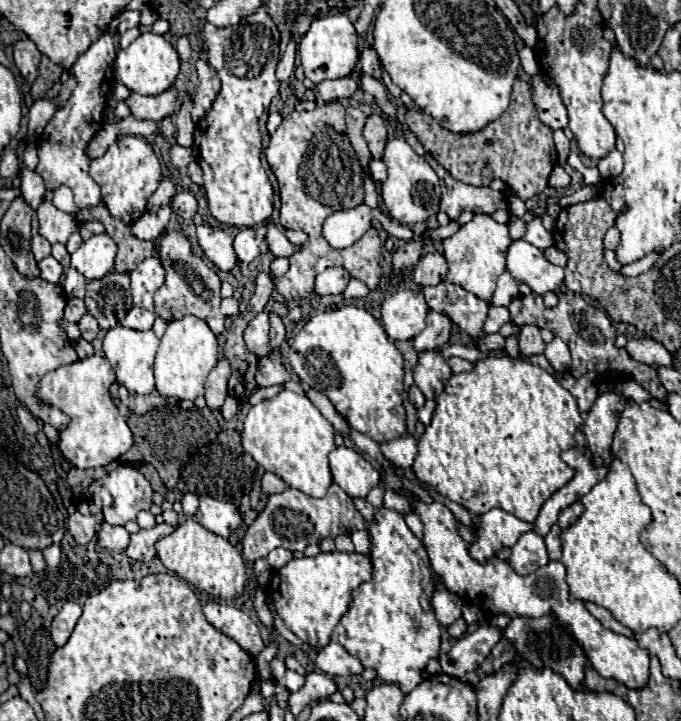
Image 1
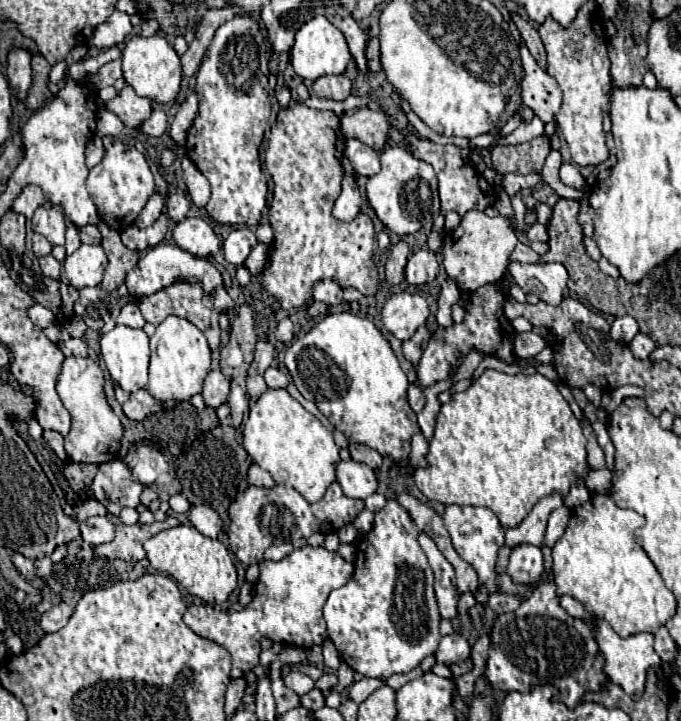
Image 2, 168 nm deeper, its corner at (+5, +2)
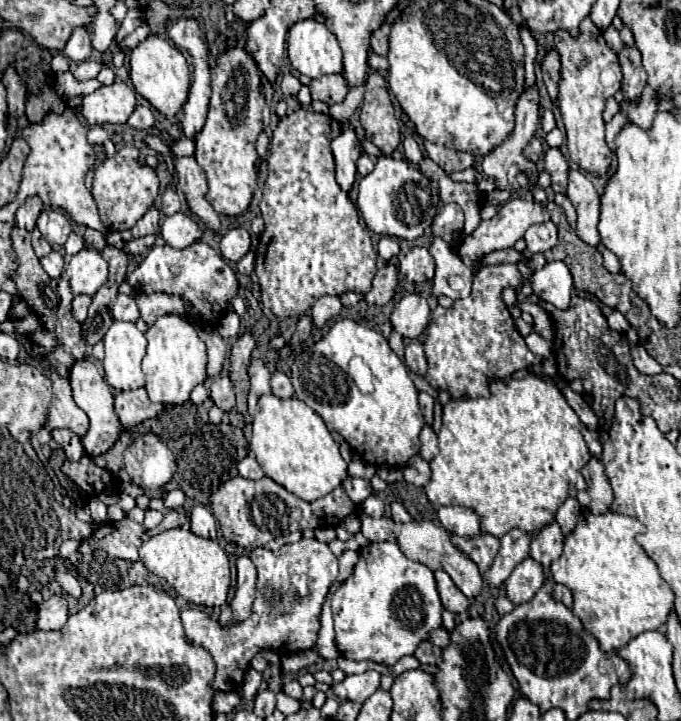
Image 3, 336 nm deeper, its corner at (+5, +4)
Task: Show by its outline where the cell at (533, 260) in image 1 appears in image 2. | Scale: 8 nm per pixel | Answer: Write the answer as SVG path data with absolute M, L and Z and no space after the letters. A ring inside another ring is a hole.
M515 260L509 262L507 274L525 294L535 294L553 306L561 302L569 278L563 264L521 264Z

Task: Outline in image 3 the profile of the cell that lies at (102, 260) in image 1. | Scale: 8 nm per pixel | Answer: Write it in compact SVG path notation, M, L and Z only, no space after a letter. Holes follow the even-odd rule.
M83 248L71 258L65 274L69 276L73 294L93 296L107 282L107 262L97 250Z

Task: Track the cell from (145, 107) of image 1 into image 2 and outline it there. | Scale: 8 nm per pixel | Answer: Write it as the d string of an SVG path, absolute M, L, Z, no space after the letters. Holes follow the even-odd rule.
M125 86L109 104L107 108L111 112L115 112L121 122L127 126L127 128L139 128L149 116L151 116L151 110L153 110L153 102L149 98L139 98L131 86Z

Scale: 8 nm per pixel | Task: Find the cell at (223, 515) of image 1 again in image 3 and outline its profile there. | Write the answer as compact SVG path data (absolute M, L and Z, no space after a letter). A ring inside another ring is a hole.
M197 504L191 512L191 532L201 536L201 538L209 538L215 540L217 534L217 520L211 514L211 510L207 506Z

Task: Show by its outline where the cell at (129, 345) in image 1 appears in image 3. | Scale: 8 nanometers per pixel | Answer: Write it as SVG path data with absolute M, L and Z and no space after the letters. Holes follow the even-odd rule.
M113 322L103 336L105 380L115 390L135 390L145 386L141 360L147 340L133 322Z

